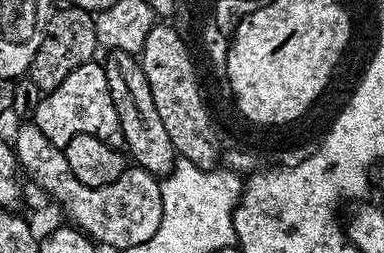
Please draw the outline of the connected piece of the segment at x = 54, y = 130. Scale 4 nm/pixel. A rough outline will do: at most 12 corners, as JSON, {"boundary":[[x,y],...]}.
{"boundary":[[83,61],[33,107],[32,122],[65,147],[98,134],[111,105],[103,65]]}

